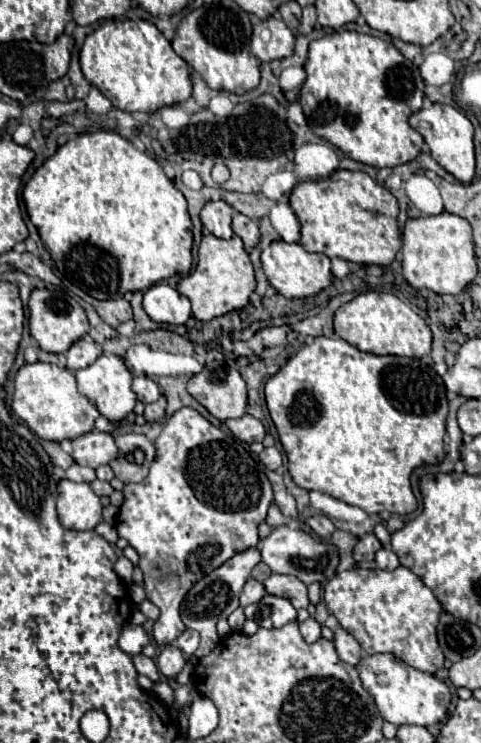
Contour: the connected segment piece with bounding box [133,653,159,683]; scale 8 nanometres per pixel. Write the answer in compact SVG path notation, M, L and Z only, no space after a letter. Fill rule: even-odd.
M143 653L139 655L133 655L133 663L135 663L135 669L141 673L141 675L147 675L149 679L153 679L155 683L159 681L159 671L157 671L157 665L153 659L145 657Z

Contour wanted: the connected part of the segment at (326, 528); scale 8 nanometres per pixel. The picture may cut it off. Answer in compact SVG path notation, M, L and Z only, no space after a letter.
M313 515L305 521L319 537L329 537L333 531L335 531L335 525L333 521L327 517L327 515Z

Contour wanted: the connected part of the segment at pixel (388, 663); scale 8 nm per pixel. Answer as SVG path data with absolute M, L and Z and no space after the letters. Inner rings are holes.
M389 653L379 655L365 655L361 663L357 665L359 677L363 681L363 687L367 693L375 699L375 705L381 713L381 717L393 725L437 725L447 717L449 705L451 705L451 691L449 687L439 681L437 677L423 673L399 659L395 659Z

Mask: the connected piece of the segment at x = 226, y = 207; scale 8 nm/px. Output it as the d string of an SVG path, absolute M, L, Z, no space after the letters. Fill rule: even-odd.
M209 201L201 209L203 227L207 227L215 237L221 237L221 239L233 237L231 217L233 217L233 207L225 201Z

